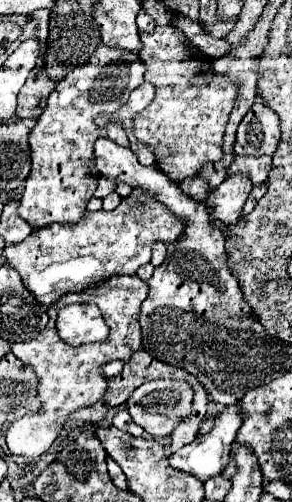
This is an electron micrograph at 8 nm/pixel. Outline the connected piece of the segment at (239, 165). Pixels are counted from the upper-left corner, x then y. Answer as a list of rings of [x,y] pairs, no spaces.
[[[260,155],[260,157],[234,157],[234,163],[230,165],[230,169],[228,169],[228,173],[232,175],[232,173],[246,173],[246,175],[250,175],[250,179],[252,179],[252,183],[254,185],[258,185],[258,183],[262,183],[262,181],[266,181],[266,177],[268,177],[268,171],[270,171],[270,167],[272,167],[272,157],[270,155]]]

